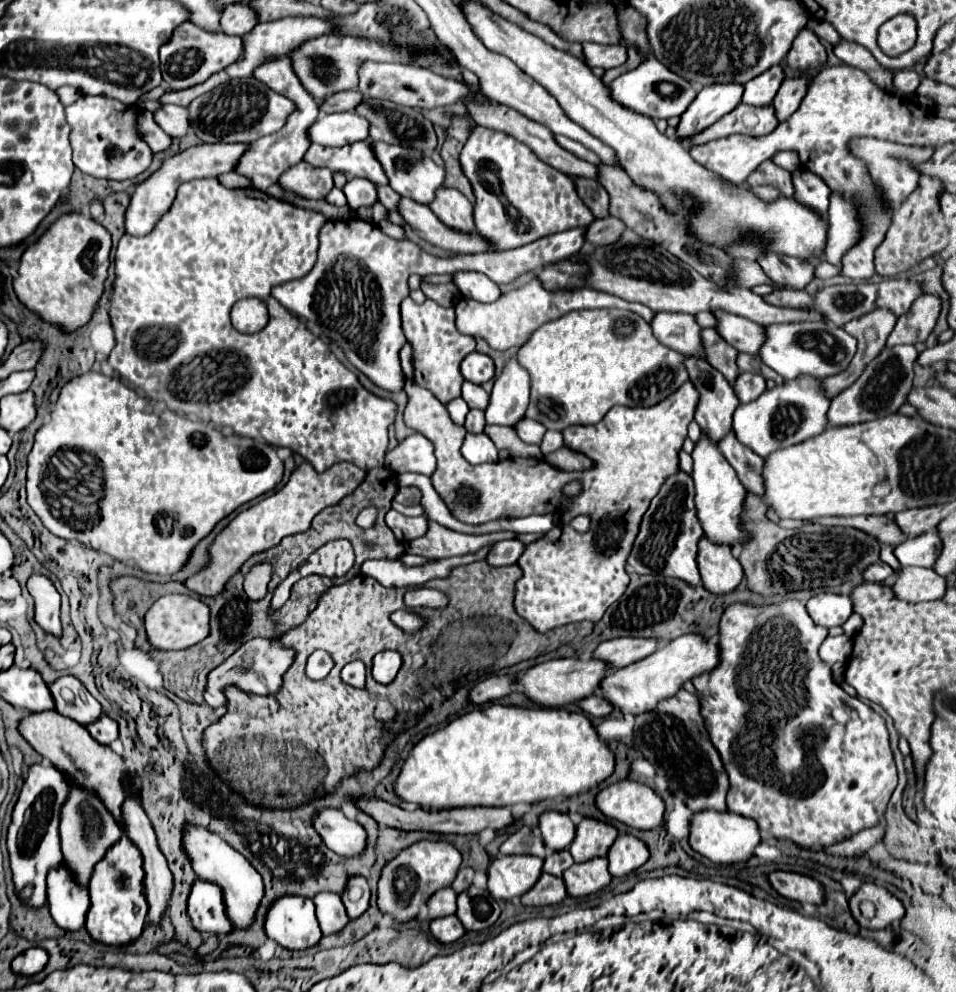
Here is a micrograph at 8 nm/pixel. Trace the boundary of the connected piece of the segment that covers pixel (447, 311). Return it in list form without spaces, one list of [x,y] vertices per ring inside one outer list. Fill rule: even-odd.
[[[410,296],[400,305],[402,329],[406,340],[413,348],[413,380],[415,384],[433,392],[433,396],[447,404],[453,398],[461,396],[463,376],[459,372],[461,360],[475,350],[475,338],[461,334],[455,324],[454,307],[445,308],[437,302],[426,299],[422,304],[416,304]]]

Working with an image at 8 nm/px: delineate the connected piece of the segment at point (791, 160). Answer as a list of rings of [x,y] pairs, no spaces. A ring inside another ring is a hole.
[[[779,152],[773,156],[773,164],[783,170],[793,172],[799,166],[799,156],[795,156],[795,152]]]

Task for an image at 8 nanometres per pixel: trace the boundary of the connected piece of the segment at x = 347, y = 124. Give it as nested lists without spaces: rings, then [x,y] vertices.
[[[353,112],[319,116],[315,124],[309,126],[307,136],[313,144],[321,146],[345,146],[367,138],[367,120],[355,116]]]

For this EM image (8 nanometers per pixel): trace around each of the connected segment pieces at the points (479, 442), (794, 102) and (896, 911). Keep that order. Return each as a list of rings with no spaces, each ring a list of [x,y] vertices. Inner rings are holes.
[[[467,434],[465,442],[461,446],[461,454],[471,464],[483,464],[483,462],[497,462],[497,448],[491,444],[487,434]]]
[[[799,74],[797,78],[783,80],[783,84],[781,84],[781,88],[779,88],[779,92],[777,92],[775,100],[773,100],[773,106],[775,106],[779,122],[787,120],[799,108],[801,100],[807,94],[809,82],[811,82],[809,74]]]
[[[863,884],[863,886],[853,894],[853,898],[849,900],[849,908],[851,908],[853,918],[859,922],[859,926],[871,928],[871,930],[885,928],[885,926],[889,926],[893,920],[901,920],[903,914],[905,914],[903,904],[901,904],[893,894],[889,894],[885,888],[875,886],[875,884]],[[865,900],[875,906],[875,916],[873,916],[871,920],[863,918],[861,912],[859,912],[859,904],[865,902]]]

